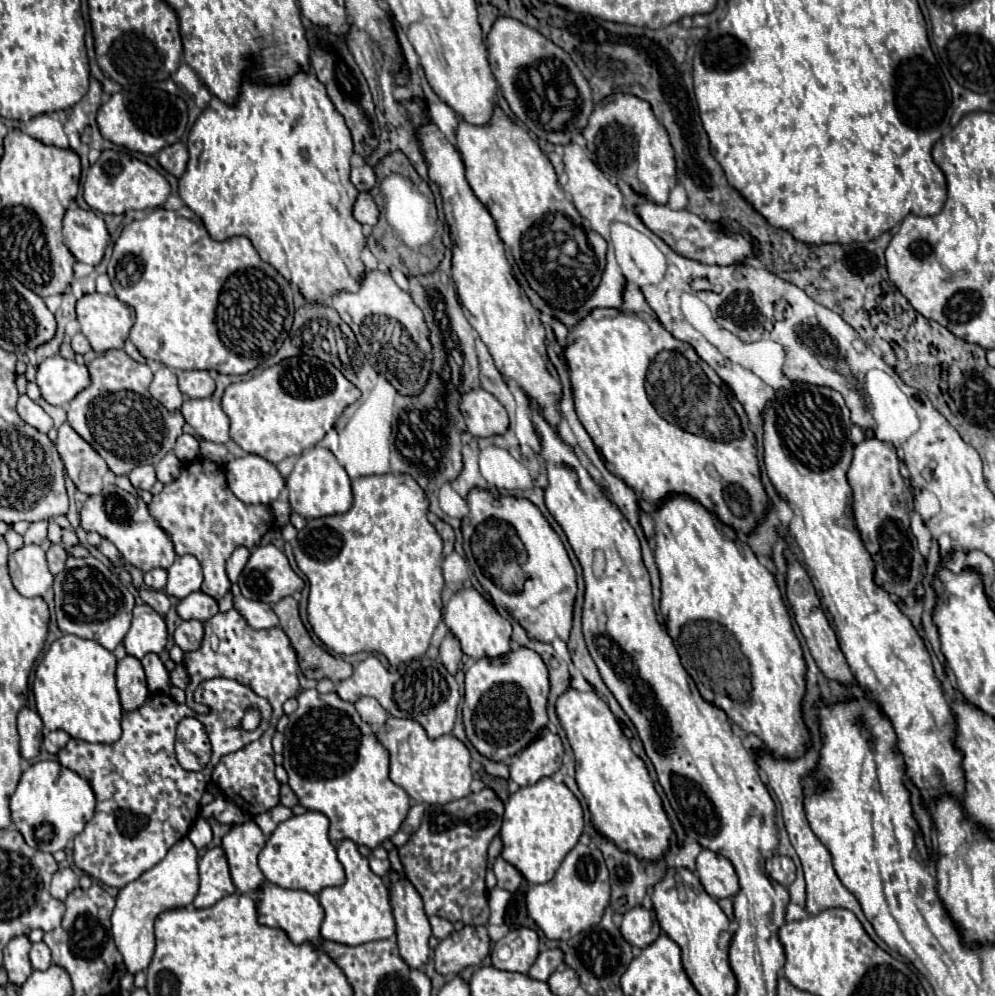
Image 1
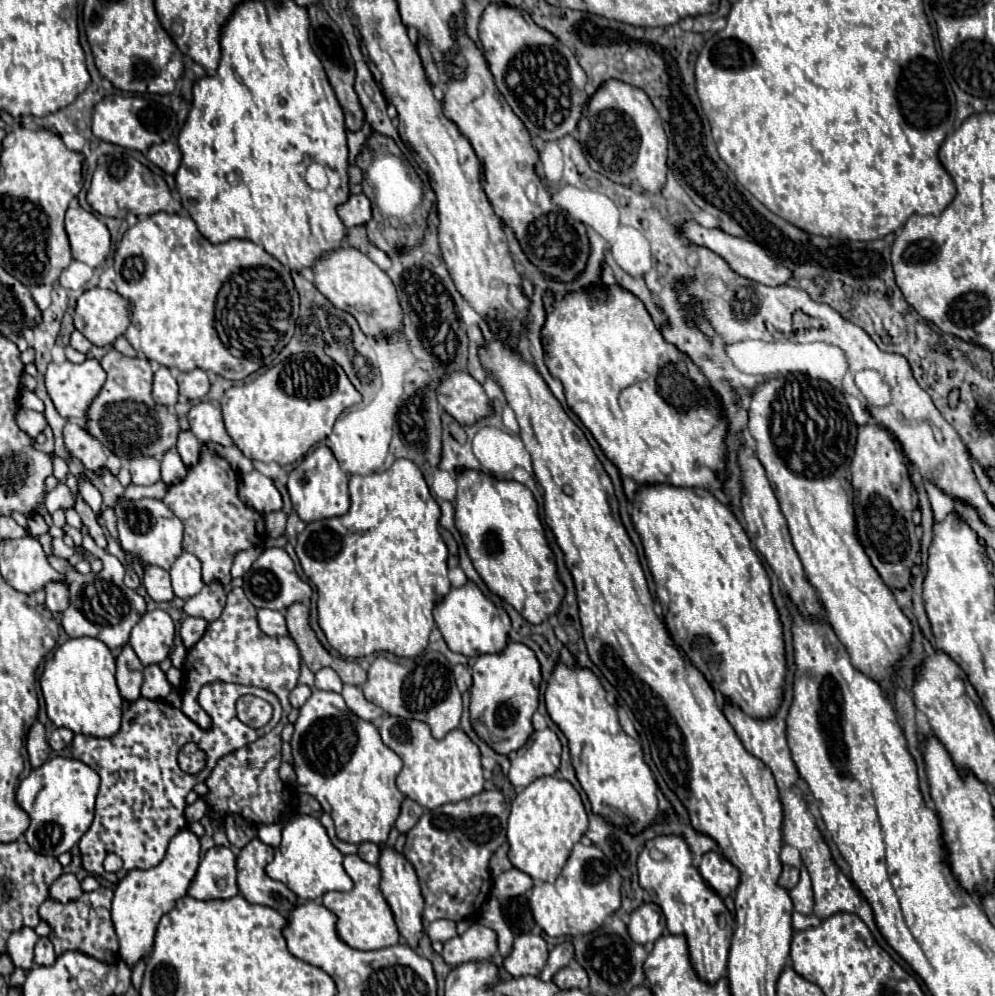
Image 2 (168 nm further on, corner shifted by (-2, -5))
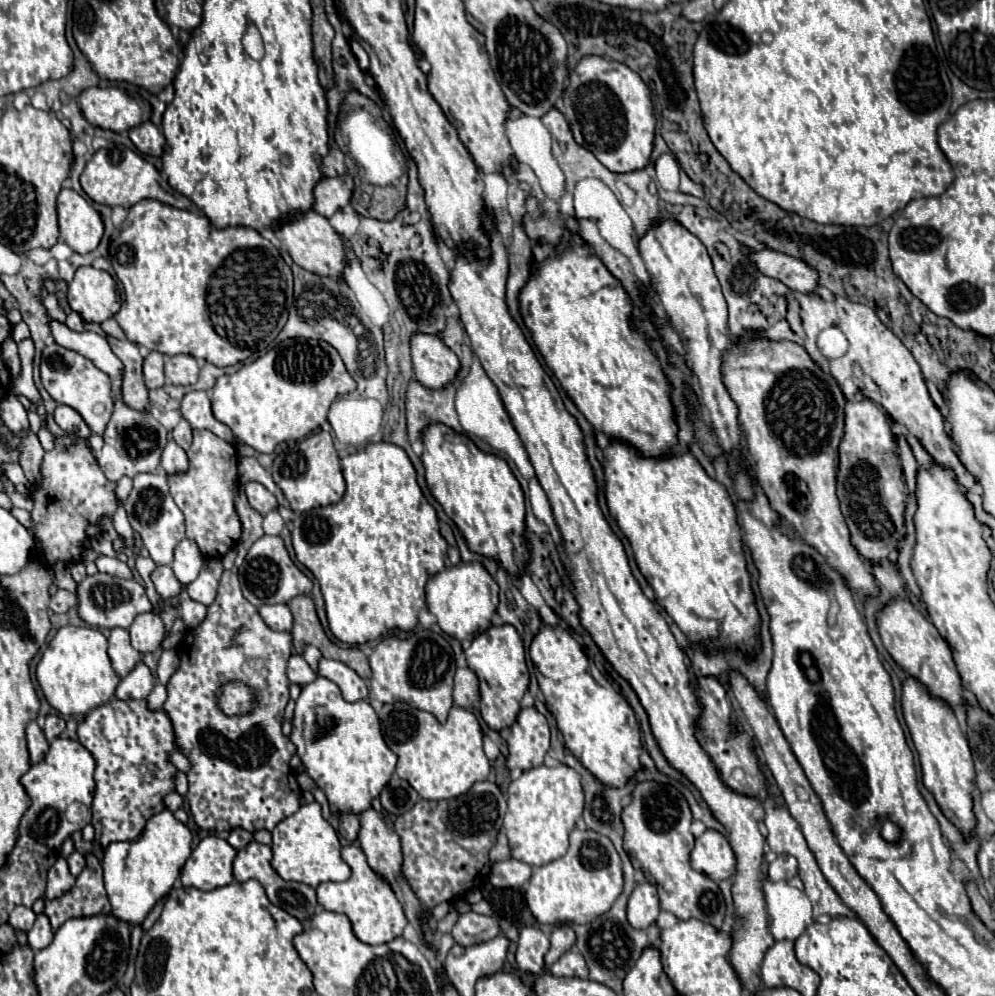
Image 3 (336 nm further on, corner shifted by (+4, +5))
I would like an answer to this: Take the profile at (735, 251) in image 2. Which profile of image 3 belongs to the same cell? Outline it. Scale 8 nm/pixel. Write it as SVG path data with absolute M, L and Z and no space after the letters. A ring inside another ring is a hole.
M771 248L751 250L749 260L757 266L757 270L769 278L781 280L785 286L797 292L813 292L817 286L817 272L809 268L801 260L793 260L781 252L773 252Z

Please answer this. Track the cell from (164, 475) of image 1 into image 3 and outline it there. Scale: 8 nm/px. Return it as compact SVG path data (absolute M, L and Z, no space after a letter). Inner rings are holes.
M173 440L167 442L167 446L161 454L161 468L167 474L179 474L179 472L185 472L189 468L189 460L187 460L185 450L181 446L177 446Z

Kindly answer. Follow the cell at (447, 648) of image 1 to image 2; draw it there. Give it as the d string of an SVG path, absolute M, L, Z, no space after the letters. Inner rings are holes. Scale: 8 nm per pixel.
M457 664L457 666L453 668L453 674L455 674L457 686L459 686L459 690L461 690L461 692L467 692L467 690L473 686L473 678L471 678L471 672L469 672L469 668L467 668L467 666Z

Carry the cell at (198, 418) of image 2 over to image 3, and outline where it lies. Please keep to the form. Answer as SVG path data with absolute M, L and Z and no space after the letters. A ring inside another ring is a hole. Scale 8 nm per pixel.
M189 392L185 394L183 402L181 402L181 412L183 418L191 424L191 428L205 428L211 430L215 436L233 442L233 432L229 430L229 426L221 424L219 420L215 420L213 412L211 412L211 400L207 396L207 392Z

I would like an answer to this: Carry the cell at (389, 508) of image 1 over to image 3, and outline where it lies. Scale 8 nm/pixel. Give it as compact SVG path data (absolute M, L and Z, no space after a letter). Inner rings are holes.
M377 442L377 444L369 444L365 450L349 454L341 460L341 468L343 468L343 478L347 482L347 492L345 496L331 506L325 508L313 508L309 512L301 512L295 522L293 522L293 548L295 548L295 556L297 560L311 570L311 574L319 580L321 584L321 594L325 600L325 614L327 614L327 622L329 622L329 630L331 634L351 646L357 644L365 644L369 640L377 640L381 636L385 636L391 630L401 630L401 632L411 632L417 622L419 622L419 610L425 608L425 582L433 576L439 574L445 568L445 552L447 552L447 542L445 538L439 534L439 524L437 524L437 514L435 508L427 502L427 498L423 496L419 484L417 484L417 472L407 456L407 452L391 442Z

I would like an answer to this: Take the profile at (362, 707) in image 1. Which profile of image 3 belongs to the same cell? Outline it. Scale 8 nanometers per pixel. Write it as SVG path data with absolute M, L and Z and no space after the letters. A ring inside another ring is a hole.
M323 658L319 662L319 676L335 682L341 688L341 694L347 702L359 702L359 700L369 698L367 682L357 672L353 672L349 666L345 666L343 662Z

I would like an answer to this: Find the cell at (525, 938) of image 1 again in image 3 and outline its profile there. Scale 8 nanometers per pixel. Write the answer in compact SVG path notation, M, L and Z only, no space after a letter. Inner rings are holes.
M523 928L519 932L515 962L519 970L539 974L543 970L543 956L549 950L549 938L539 928Z

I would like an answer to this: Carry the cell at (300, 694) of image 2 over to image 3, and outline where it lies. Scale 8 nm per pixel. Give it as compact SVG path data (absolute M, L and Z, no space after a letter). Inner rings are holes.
M293 654L291 658L289 658L289 666L287 666L287 676L289 676L289 682L291 684L297 684L297 686L307 686L307 684L311 684L315 678L317 678L317 674L309 668L309 664L303 660L303 656L299 656L299 654Z

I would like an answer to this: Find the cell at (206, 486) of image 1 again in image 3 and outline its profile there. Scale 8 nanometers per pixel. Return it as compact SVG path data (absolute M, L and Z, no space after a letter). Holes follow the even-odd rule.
M195 430L187 450L189 470L169 476L169 492L185 514L187 538L193 540L205 558L223 558L229 548L241 540L241 520L235 510L237 482L237 450L209 430Z

